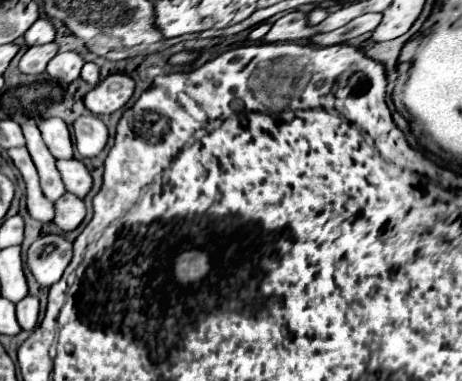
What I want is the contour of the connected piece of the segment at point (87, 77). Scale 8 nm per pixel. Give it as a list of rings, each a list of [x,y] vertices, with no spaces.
[[[84,63],[82,79],[94,87],[100,81],[100,67],[96,63]]]

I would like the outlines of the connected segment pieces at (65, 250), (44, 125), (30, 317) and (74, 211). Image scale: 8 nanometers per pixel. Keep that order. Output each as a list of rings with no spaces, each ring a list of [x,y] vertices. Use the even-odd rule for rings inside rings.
[[[44,235],[28,249],[28,267],[42,287],[56,283],[72,259],[72,241],[62,235]]]
[[[54,117],[54,119],[42,121],[40,131],[42,131],[42,137],[44,137],[50,153],[56,159],[70,159],[72,157],[72,153],[74,153],[72,151],[72,137],[70,137],[70,131],[62,119]]]
[[[28,295],[20,303],[16,303],[16,317],[18,317],[18,323],[24,331],[32,331],[36,327],[38,311],[40,311],[40,303],[32,295]]]
[[[66,193],[56,201],[56,219],[54,219],[54,223],[62,231],[76,229],[82,223],[84,215],[86,215],[86,207],[84,207],[84,201],[80,197],[76,197],[72,193]]]

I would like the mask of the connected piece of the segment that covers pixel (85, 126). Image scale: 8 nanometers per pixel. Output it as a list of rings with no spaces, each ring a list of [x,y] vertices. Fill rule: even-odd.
[[[84,115],[74,123],[76,149],[82,157],[96,157],[108,143],[108,127],[96,115]]]

